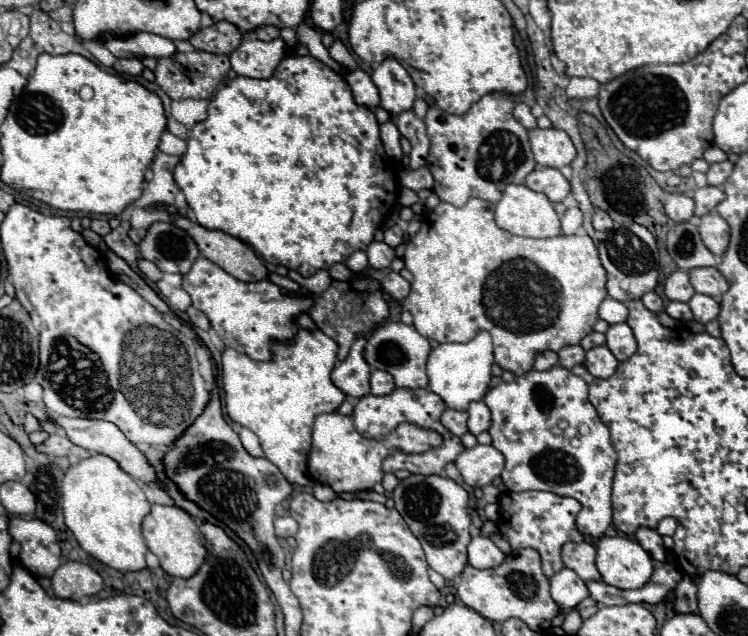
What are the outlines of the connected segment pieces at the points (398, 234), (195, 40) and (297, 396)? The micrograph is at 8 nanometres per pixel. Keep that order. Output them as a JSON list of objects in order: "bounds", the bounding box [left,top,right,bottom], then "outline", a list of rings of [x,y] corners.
[{"bounds":[384,224,404,248],"outline":[[[394,224],[394,226],[390,226],[390,228],[384,232],[384,242],[386,242],[388,246],[396,248],[396,246],[402,242],[402,236],[404,236],[404,232]]]},{"bounds":[188,22,242,54],"outline":[[[216,22],[208,28],[202,28],[188,40],[194,48],[210,54],[230,54],[240,46],[242,32],[230,22]]]},{"bounds":[222,330,346,488],"outline":[[[298,330],[294,344],[272,344],[272,362],[256,362],[232,348],[222,354],[222,378],[228,416],[250,428],[262,444],[264,458],[280,468],[288,482],[312,488],[306,474],[306,456],[312,442],[312,424],[318,414],[336,412],[346,394],[330,380],[338,346],[320,330]]]}]

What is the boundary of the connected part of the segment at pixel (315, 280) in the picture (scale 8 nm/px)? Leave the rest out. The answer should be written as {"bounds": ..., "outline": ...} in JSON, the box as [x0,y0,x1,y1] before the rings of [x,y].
{"bounds":[288,270,332,294],"outline":[[[290,270],[290,272],[288,272],[288,278],[292,278],[294,282],[298,282],[302,288],[306,288],[306,290],[312,292],[312,294],[324,292],[324,290],[330,286],[330,282],[332,282],[332,278],[330,278],[330,274],[328,274],[326,270],[318,270],[314,276],[308,276],[308,278],[304,278],[304,276],[300,276],[298,272]]]}

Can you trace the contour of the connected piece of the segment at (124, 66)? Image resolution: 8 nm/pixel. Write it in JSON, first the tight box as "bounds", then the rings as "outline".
{"bounds":[114,58,144,76],"outline":[[[122,58],[122,60],[116,60],[114,70],[116,70],[116,72],[120,72],[120,74],[138,76],[138,74],[142,74],[144,66],[142,66],[142,62],[140,62],[140,60],[136,60],[136,58],[132,58],[132,60],[124,60],[124,58]]]}

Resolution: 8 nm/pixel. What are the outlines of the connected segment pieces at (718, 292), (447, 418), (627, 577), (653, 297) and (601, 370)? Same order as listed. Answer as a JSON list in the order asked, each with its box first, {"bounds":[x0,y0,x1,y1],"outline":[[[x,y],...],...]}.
[{"bounds":[690,268,728,298],"outline":[[[692,268],[690,282],[692,282],[696,292],[708,294],[712,298],[722,296],[728,290],[726,278],[716,268]]]},{"bounds":[440,408,468,436],"outline":[[[446,408],[444,414],[440,416],[440,422],[442,422],[454,436],[462,436],[462,434],[468,432],[468,428],[466,428],[466,420],[468,420],[468,412],[450,410],[450,408]]]},{"bounds":[596,536,654,590],"outline":[[[602,536],[598,542],[596,568],[606,584],[634,590],[648,582],[654,562],[636,540],[628,540],[624,536]]]},{"bounds":[642,292,662,312],"outline":[[[656,292],[644,294],[644,296],[642,296],[642,302],[644,302],[644,306],[646,306],[648,310],[652,310],[652,312],[660,312],[660,310],[662,310],[662,298],[660,298]]]},{"bounds":[584,346,618,378],"outline":[[[594,346],[586,352],[584,366],[596,378],[610,378],[618,368],[618,360],[608,350],[608,346]]]}]

